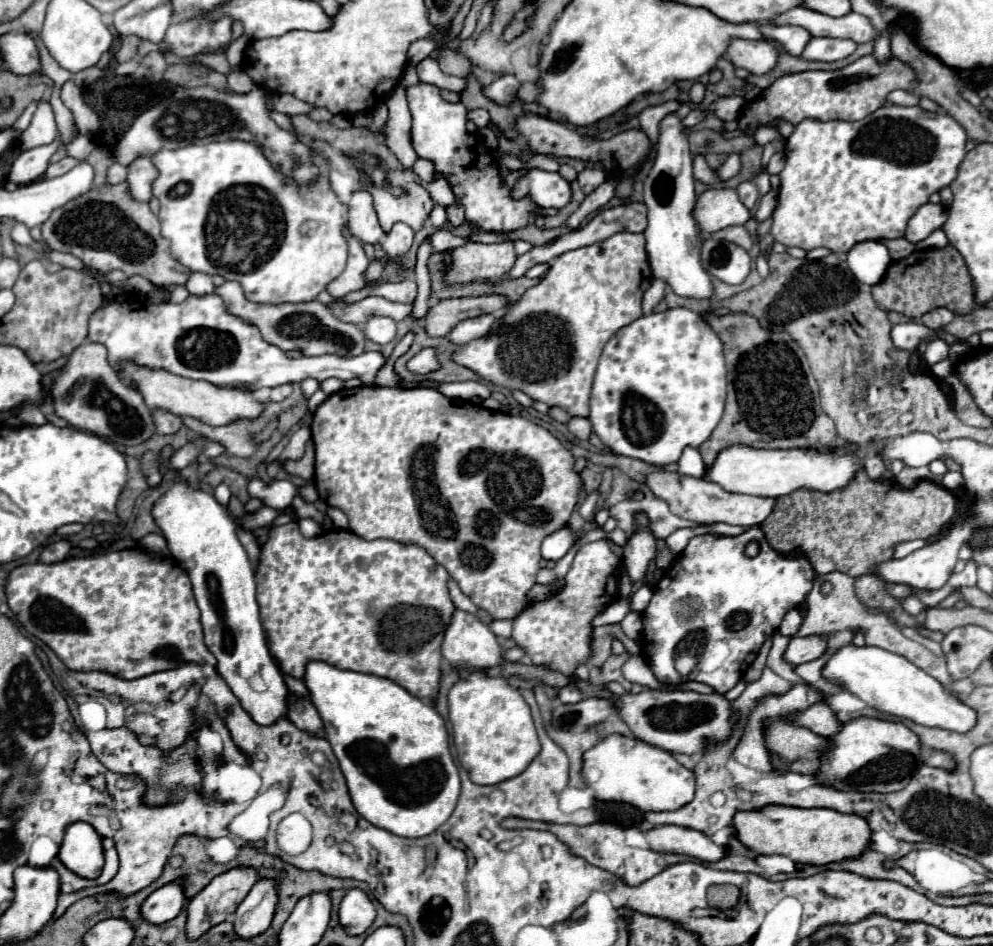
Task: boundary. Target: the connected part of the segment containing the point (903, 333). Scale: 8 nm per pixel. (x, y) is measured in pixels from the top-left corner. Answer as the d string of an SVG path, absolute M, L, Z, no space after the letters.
M905 322L905 324L895 324L891 330L891 338L897 348L905 348L907 352L913 352L921 340L931 340L935 338L935 332L923 326L921 322Z

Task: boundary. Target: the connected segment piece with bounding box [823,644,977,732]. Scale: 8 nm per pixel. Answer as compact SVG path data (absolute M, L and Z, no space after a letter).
M853 644L841 648L825 666L823 676L857 698L861 698L867 706L893 714L897 718L913 720L921 726L945 728L953 732L969 732L977 724L977 712L963 704L951 690L947 690L939 680L917 668L913 662L899 654L891 654L881 648L863 646L857 648Z

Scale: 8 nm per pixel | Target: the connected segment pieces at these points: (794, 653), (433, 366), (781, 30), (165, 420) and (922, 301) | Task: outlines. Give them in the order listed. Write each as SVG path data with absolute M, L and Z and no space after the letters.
M793 636L787 652L785 652L785 660L791 664L803 664L803 662L811 662L817 660L823 652L827 650L827 636Z
M425 348L421 350L417 356L413 356L409 362L407 362L407 368L411 372L419 372L419 374L427 374L427 372L433 372L439 368L437 364L437 358L435 358L435 352L431 348Z
M763 24L759 28L765 34L765 38L779 40L791 56L799 56L805 50L805 46L809 44L809 40L813 38L811 32L801 26L767 26L767 24Z
M151 410L153 416L153 424L155 424L155 432L159 434L173 434L181 428L181 418L173 416L171 412L161 412L161 410Z
M951 245L937 250L915 250L909 258L891 262L883 282L873 286L873 298L883 310L895 310L911 318L921 318L925 312L945 306L955 314L965 314L975 308L973 286L962 256Z

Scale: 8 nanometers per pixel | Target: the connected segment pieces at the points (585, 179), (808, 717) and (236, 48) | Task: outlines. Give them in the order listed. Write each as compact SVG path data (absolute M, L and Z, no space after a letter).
M585 168L583 172L579 172L577 180L579 180L581 190L583 190L585 194L591 194L601 182L607 180L607 174L605 174L603 170L597 170L597 168Z
M815 704L807 708L797 716L797 720L815 734L825 738L833 738L837 732L841 732L841 722L827 704Z
M241 36L239 40L235 40L228 48L226 58L231 69L236 69L240 66L247 42L249 42L249 38Z

